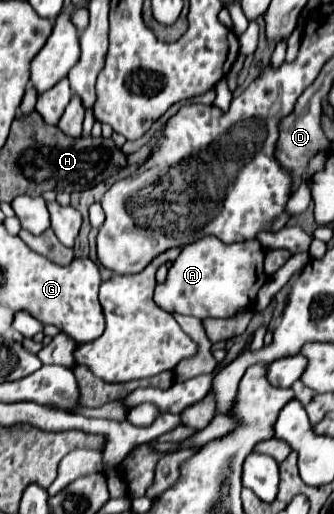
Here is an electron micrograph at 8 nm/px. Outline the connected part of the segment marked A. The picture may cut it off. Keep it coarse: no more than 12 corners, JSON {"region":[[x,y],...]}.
{"region":[[258,239],[184,247],[158,283],[168,313],[230,319],[268,279]]}

